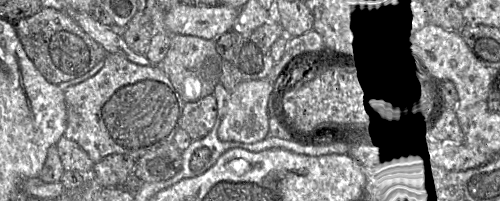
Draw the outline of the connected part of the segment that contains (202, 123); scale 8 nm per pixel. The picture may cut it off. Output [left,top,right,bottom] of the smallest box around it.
[181,95,216,140]

